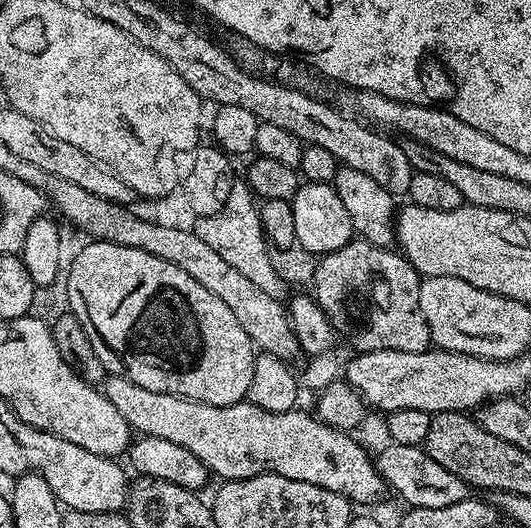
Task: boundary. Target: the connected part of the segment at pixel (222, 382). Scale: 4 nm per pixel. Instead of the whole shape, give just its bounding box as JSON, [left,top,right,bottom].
[65,240,257,406]

